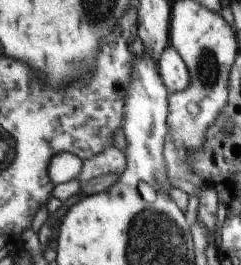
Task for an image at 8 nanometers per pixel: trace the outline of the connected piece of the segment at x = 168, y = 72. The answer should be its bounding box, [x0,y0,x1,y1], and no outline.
[157,45,189,95]

